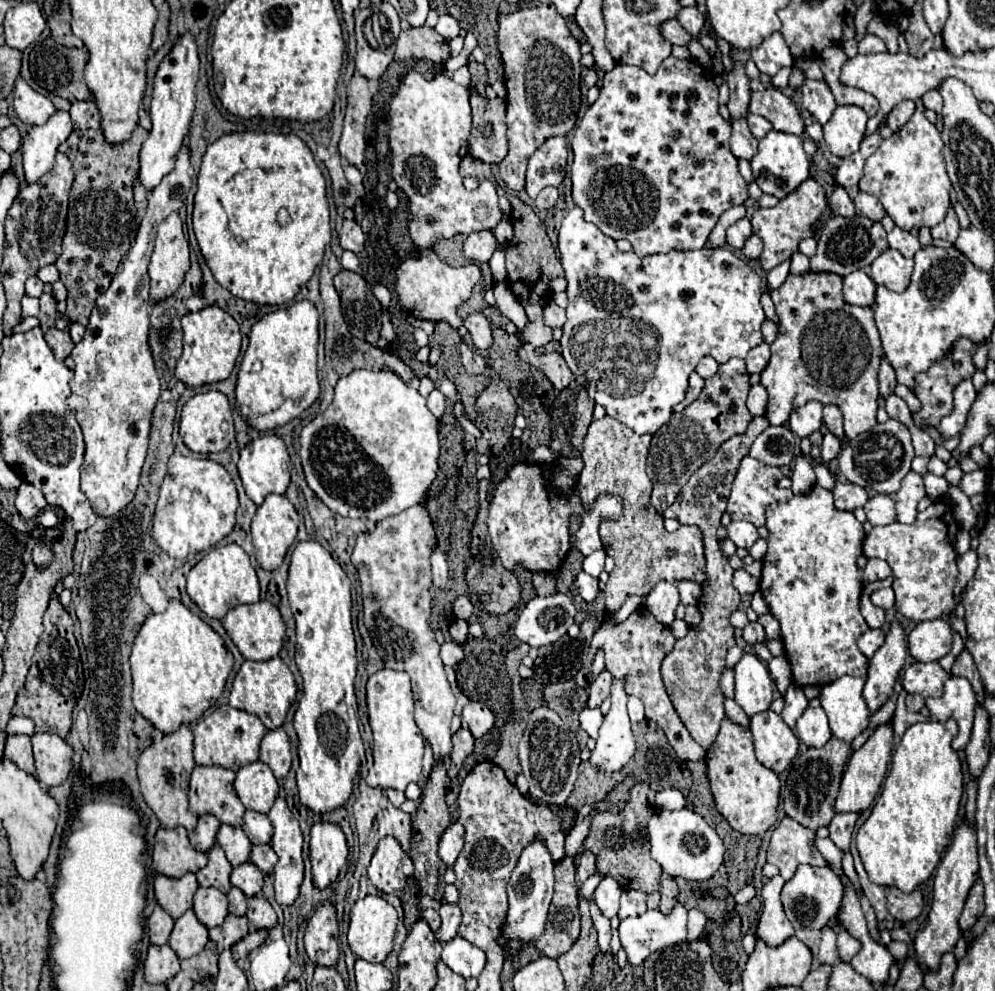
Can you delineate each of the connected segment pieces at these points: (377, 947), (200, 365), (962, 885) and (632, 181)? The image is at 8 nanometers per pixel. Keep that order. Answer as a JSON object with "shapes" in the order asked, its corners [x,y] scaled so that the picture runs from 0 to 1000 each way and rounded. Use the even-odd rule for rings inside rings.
{"shapes":[[[[367,904],[357,910],[351,926],[351,957],[355,963],[369,971],[387,971],[395,959],[397,916],[383,904]]],[[[208,309],[200,315],[188,315],[182,321],[184,327],[184,357],[178,363],[176,379],[188,390],[202,390],[226,383],[240,359],[242,353],[242,335],[240,327],[226,313],[218,309]]],[[[972,827],[966,829],[966,834],[960,840],[956,856],[950,860],[942,882],[940,882],[940,892],[938,892],[938,912],[936,918],[930,926],[930,930],[924,934],[922,947],[920,947],[920,965],[924,969],[924,975],[928,979],[942,979],[944,977],[944,967],[950,961],[958,961],[960,951],[966,947],[964,938],[964,924],[970,914],[974,896],[980,892],[982,882],[984,882],[984,864],[982,864],[982,836],[974,831]]],[[[672,57],[662,67],[658,77],[650,75],[642,67],[620,65],[614,73],[610,73],[606,77],[606,89],[604,89],[600,103],[590,109],[588,117],[582,121],[582,125],[576,131],[576,141],[574,141],[574,149],[578,155],[576,165],[574,165],[576,202],[588,214],[590,224],[598,226],[606,236],[614,238],[616,242],[624,242],[624,240],[632,242],[636,246],[636,254],[644,260],[652,258],[652,256],[670,256],[674,252],[682,252],[682,254],[705,252],[709,248],[715,232],[719,230],[723,218],[729,212],[733,212],[735,208],[743,208],[753,200],[751,186],[741,172],[741,159],[733,151],[733,137],[735,137],[735,123],[723,115],[723,89],[717,83],[717,75],[711,69],[703,67],[696,61],[680,61],[676,57]]]]}

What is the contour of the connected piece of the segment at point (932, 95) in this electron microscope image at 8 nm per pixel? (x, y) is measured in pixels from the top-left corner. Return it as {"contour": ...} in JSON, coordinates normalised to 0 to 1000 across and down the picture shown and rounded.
{"contour":[[[936,91],[936,93],[932,93],[926,101],[928,101],[930,109],[934,109],[934,111],[938,111],[938,113],[946,113],[946,109],[948,109],[948,99],[946,99],[944,91]]]}

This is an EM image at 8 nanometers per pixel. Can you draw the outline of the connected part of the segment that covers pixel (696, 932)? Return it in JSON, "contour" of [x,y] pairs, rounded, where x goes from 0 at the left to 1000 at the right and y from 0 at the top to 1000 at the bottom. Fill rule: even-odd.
{"contour":[[[701,916],[692,918],[692,949],[701,949],[705,945],[709,930],[711,930],[711,926],[705,918],[701,918]]]}

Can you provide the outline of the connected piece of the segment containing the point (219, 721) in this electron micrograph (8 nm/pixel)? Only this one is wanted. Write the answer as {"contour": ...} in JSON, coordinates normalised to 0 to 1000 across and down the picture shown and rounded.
{"contour":[[[222,710],[210,723],[204,723],[194,737],[196,769],[204,771],[204,773],[226,773],[226,775],[232,775],[234,779],[238,779],[240,775],[258,767],[260,751],[262,751],[262,745],[266,743],[266,739],[268,739],[268,735],[256,720],[238,716],[230,710]]]}

